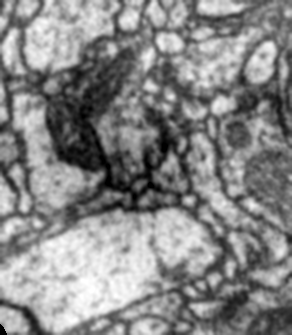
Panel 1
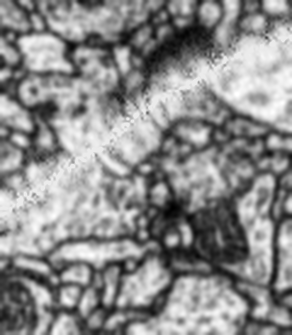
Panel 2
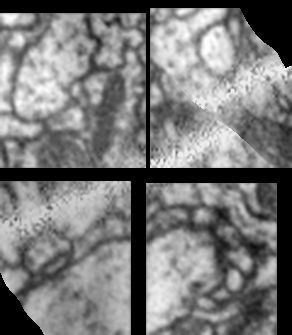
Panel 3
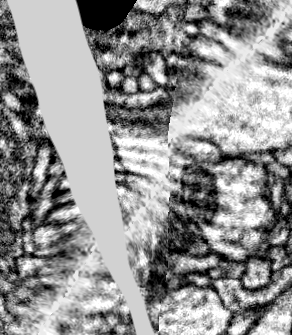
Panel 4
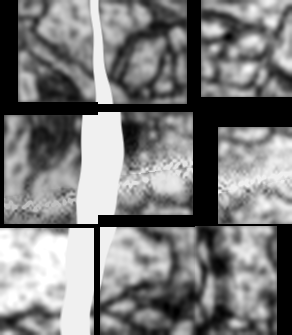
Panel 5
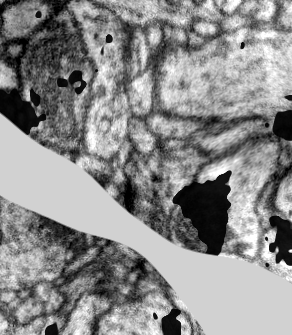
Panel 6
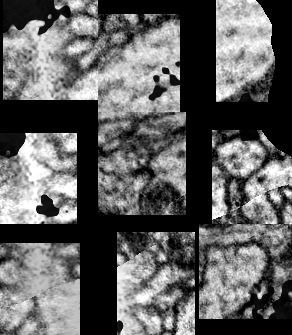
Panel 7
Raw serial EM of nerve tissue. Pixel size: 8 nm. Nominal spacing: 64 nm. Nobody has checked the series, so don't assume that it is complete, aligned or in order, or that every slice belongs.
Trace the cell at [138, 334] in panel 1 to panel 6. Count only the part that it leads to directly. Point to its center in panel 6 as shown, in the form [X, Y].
[229, 3]

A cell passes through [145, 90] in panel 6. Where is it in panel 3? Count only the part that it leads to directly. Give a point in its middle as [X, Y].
[203, 217]

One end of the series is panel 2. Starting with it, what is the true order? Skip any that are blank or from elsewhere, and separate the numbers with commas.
2, 5, 7, 6, 3, 1, 4

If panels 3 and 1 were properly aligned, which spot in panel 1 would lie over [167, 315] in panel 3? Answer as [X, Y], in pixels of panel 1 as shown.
[137, 291]

